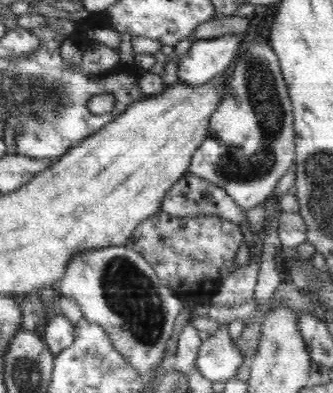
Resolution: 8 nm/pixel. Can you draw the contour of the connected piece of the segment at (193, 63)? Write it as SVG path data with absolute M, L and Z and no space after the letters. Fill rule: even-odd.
M246 32L197 39L179 64L179 82L203 86L232 67Z

